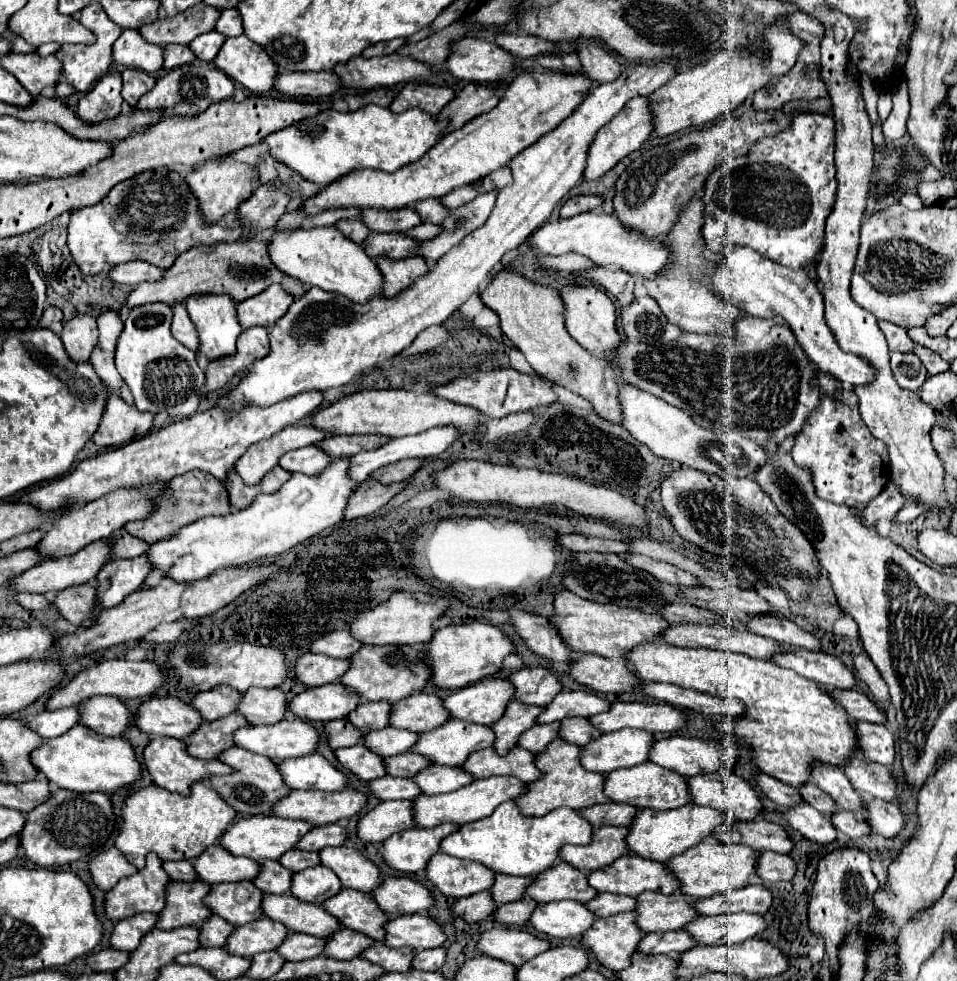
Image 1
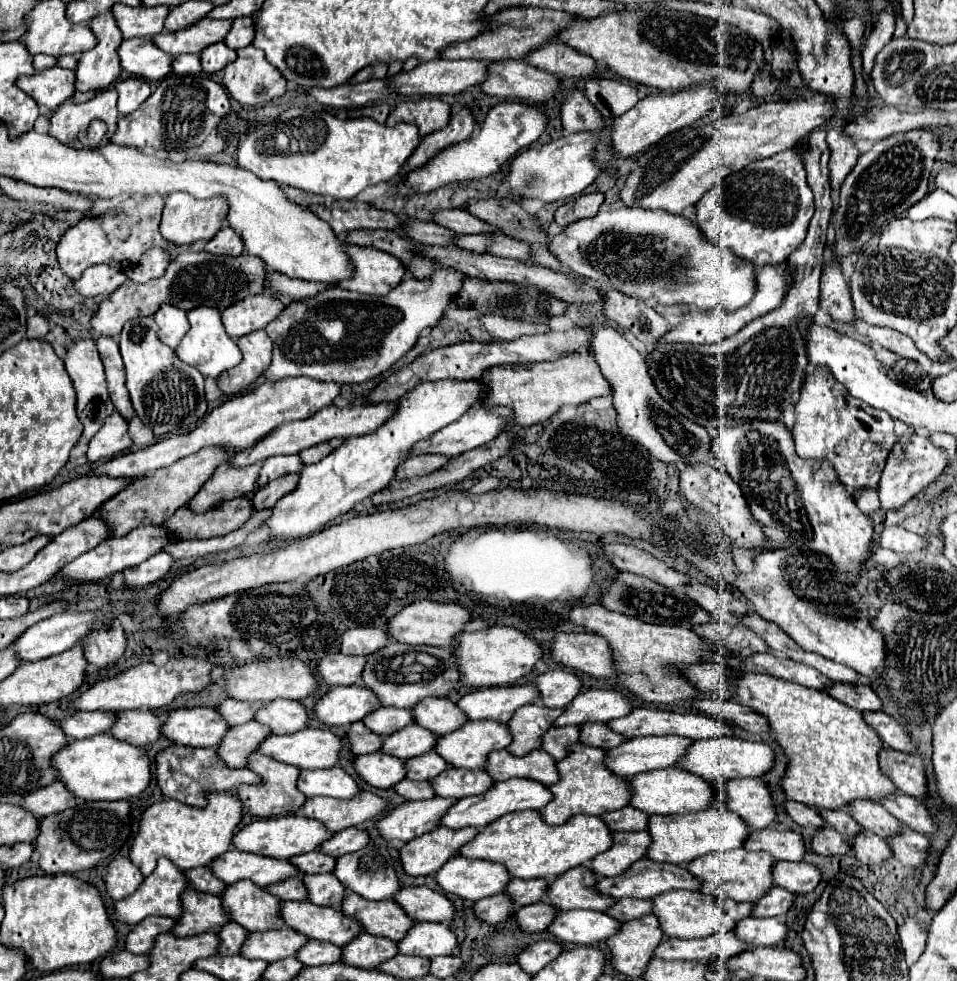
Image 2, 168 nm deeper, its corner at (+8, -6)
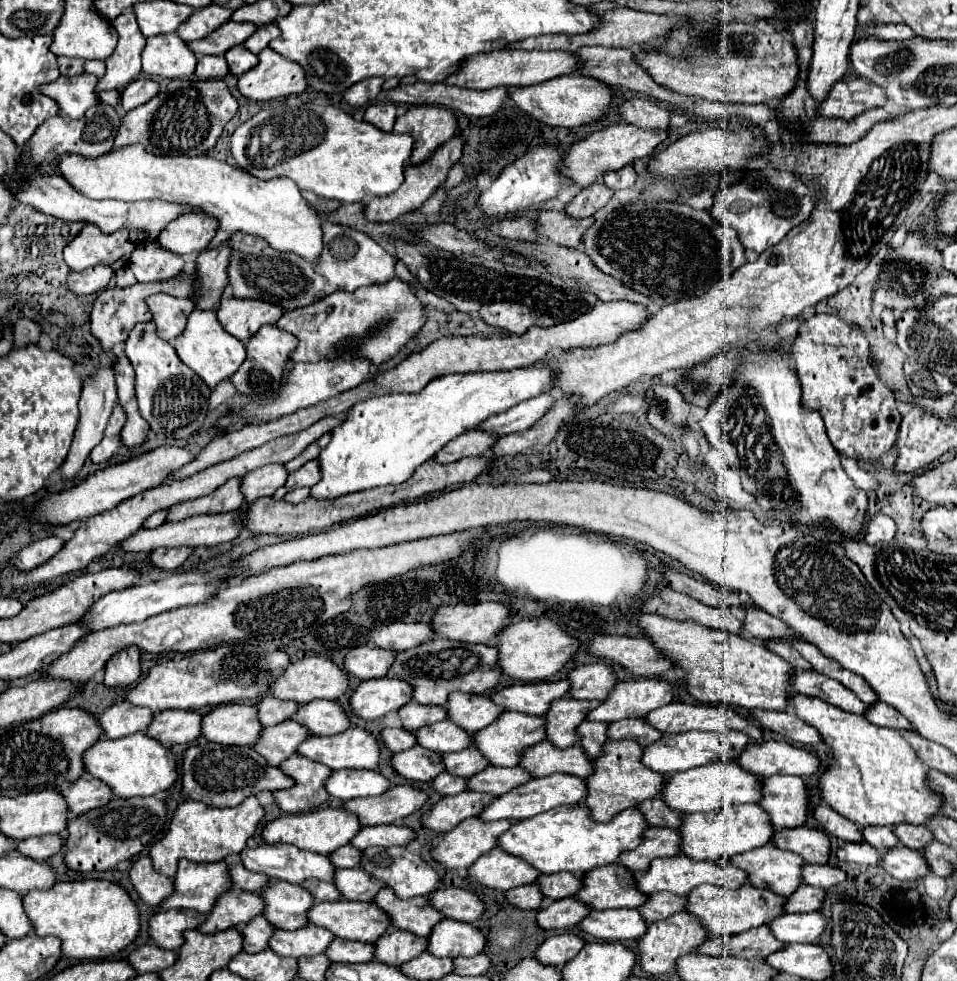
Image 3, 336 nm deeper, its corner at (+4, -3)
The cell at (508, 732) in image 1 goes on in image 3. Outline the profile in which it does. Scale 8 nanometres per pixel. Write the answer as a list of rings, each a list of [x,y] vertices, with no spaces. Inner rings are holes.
[[[570,697],[556,699],[544,717],[546,719],[546,739],[558,749],[572,747],[578,741],[574,729],[578,727],[578,723],[584,721],[586,713],[594,709],[596,705],[598,701],[576,701]]]

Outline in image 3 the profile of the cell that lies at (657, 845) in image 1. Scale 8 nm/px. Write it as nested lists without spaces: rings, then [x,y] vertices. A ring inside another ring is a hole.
[[[738,805],[736,809],[718,809],[710,813],[692,813],[682,817],[680,827],[680,853],[694,861],[714,861],[720,857],[732,857],[756,847],[762,847],[770,841],[774,833],[766,811],[760,805]]]

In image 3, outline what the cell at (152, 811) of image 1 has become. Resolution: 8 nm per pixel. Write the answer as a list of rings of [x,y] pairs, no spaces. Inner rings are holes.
[[[248,797],[238,807],[232,807],[232,809],[204,807],[204,803],[198,803],[192,799],[184,801],[174,811],[168,833],[150,845],[148,857],[152,859],[152,867],[154,867],[154,871],[158,871],[162,875],[172,877],[180,857],[186,857],[194,863],[224,861],[228,855],[236,855],[246,847],[246,839],[250,835],[254,835],[262,815],[264,815],[264,809],[260,807],[256,797]]]

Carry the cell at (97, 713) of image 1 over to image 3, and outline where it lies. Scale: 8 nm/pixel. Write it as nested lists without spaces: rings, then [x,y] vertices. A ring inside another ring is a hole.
[[[178,709],[160,711],[152,717],[144,733],[160,741],[164,747],[176,743],[192,743],[200,737],[200,715],[194,711],[178,711]]]

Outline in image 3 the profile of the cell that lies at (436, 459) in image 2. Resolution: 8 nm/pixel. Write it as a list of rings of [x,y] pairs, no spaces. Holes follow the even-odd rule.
[[[470,429],[464,435],[458,435],[456,439],[452,439],[432,459],[436,463],[454,463],[454,461],[464,459],[464,457],[486,455],[486,451],[490,451],[490,443],[494,443],[494,439],[496,439],[496,435]]]

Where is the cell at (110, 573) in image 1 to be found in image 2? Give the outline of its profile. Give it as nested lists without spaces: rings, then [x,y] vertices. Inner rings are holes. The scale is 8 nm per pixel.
[[[162,552],[134,568],[126,568],[124,570],[126,586],[148,586],[148,584],[158,582],[172,568],[172,562],[174,562],[174,558],[168,552]]]

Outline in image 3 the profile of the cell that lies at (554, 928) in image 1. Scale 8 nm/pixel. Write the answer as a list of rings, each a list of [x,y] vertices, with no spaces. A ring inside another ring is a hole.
[[[604,909],[590,911],[580,923],[578,929],[602,939],[602,941],[618,941],[618,939],[638,939],[646,931],[646,921],[638,915],[636,909]]]

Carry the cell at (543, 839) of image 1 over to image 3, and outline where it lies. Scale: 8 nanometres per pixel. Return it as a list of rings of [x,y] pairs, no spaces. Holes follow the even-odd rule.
[[[562,805],[552,811],[544,811],[542,815],[514,821],[512,827],[498,837],[496,847],[508,855],[524,859],[544,875],[562,871],[582,875],[590,869],[610,865],[618,861],[618,855],[622,851],[638,847],[646,827],[648,827],[646,821],[636,809],[620,811],[608,823],[596,823],[588,819],[586,807]]]

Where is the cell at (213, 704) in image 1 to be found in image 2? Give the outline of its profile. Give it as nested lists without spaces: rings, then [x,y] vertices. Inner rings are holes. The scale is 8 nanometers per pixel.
[[[224,700],[216,706],[216,710],[232,724],[246,724],[254,720],[254,714],[258,712],[258,708],[262,708],[262,702],[242,702],[242,700]]]

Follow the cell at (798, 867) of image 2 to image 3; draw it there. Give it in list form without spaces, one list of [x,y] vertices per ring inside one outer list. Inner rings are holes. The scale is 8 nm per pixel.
[[[802,865],[802,879],[806,885],[828,889],[846,879],[846,873],[830,865]]]

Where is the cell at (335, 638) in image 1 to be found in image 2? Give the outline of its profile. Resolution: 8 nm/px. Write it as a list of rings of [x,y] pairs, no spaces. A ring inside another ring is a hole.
[[[352,628],[346,630],[342,636],[342,648],[340,652],[344,654],[374,654],[382,646],[390,642],[390,636],[382,628]]]

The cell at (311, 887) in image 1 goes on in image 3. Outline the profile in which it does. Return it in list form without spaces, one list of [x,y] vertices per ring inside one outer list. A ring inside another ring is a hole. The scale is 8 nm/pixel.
[[[336,869],[334,871],[334,887],[348,901],[368,901],[374,899],[382,883],[378,879],[370,879],[362,869]]]

